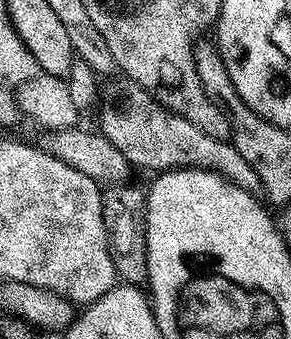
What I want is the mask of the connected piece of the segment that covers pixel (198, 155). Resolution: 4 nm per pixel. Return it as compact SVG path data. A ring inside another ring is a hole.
M121 79L110 81L101 86L100 104L97 106L100 132L112 143L113 147L124 155L131 166L153 171L167 169L207 169L227 177L236 187L257 194L262 188L260 179L248 163L244 163L244 155L236 151L229 140L207 135L200 127L192 127L188 119L168 111L148 91L140 88L135 81Z

